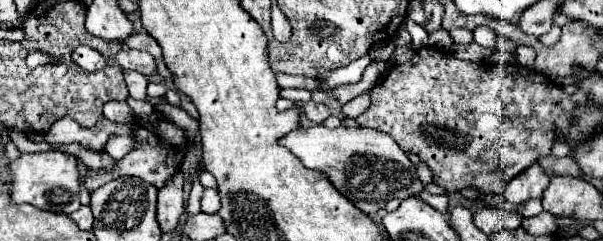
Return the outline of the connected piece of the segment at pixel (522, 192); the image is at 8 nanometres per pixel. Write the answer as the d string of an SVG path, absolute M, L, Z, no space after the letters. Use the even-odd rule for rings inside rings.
M534 163L506 185L504 197L516 205L528 199L542 199L542 193L548 187L548 183L550 183L550 177L542 171L538 163Z

